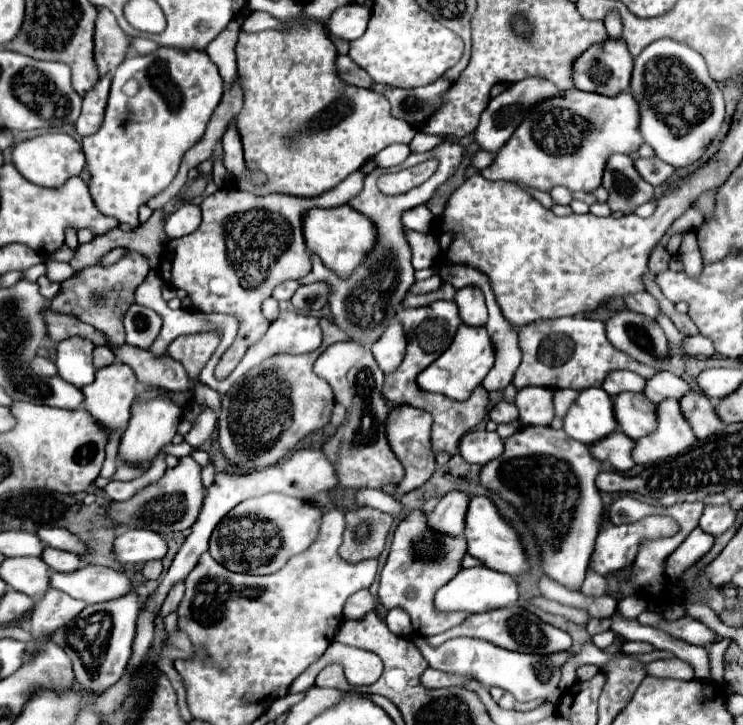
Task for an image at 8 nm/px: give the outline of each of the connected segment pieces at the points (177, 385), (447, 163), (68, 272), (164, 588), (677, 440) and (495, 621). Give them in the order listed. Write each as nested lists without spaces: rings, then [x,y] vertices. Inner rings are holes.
[[[125,344],[115,350],[115,358],[117,358],[117,362],[131,366],[137,380],[143,386],[157,386],[157,388],[165,388],[169,392],[189,394],[199,384],[197,380],[189,378],[189,374],[177,360],[173,360],[169,356],[155,358],[149,350],[141,350],[141,348]]]
[[[445,140],[443,144],[435,146],[433,150],[429,152],[423,152],[423,154],[411,154],[403,164],[399,166],[393,166],[393,168],[375,168],[371,174],[367,174],[365,178],[365,188],[359,196],[355,196],[349,204],[363,212],[365,216],[369,216],[375,226],[379,226],[379,246],[375,246],[375,254],[371,254],[371,258],[367,258],[367,262],[355,270],[355,274],[349,278],[349,280],[341,280],[341,278],[335,278],[335,274],[331,274],[331,270],[327,270],[323,266],[323,262],[313,254],[313,270],[301,278],[299,282],[301,284],[313,284],[313,282],[325,282],[329,288],[331,288],[331,298],[329,298],[329,306],[331,306],[331,312],[333,312],[333,320],[335,324],[341,328],[341,330],[347,330],[347,334],[351,334],[351,340],[355,342],[361,342],[363,346],[371,346],[381,334],[383,330],[395,322],[395,314],[397,314],[397,308],[401,306],[401,300],[403,296],[409,292],[409,288],[415,284],[415,270],[411,266],[411,248],[405,240],[405,234],[403,234],[403,224],[401,224],[401,212],[409,210],[409,208],[415,208],[419,204],[425,204],[433,192],[437,190],[437,186],[441,186],[453,172],[455,168],[459,166],[463,158],[463,148],[455,142],[449,142]],[[433,156],[437,156],[439,160],[439,168],[435,170],[435,174],[423,182],[421,186],[401,194],[401,196],[387,196],[383,194],[379,188],[377,188],[377,178],[385,172],[399,172],[403,168],[409,168],[409,166],[415,166],[423,160],[431,160]]]
[[[47,260],[45,262],[45,266],[47,266],[47,278],[51,280],[51,282],[65,282],[65,280],[69,280],[73,274],[75,274],[75,270],[69,266],[69,264],[65,264],[65,262],[55,262],[55,260]]]
[[[299,448],[291,454],[290,458],[283,458],[281,462],[277,463],[277,466],[269,466],[269,468],[263,468],[259,472],[249,472],[249,474],[229,474],[229,472],[217,472],[215,474],[215,482],[209,486],[207,494],[205,494],[205,502],[203,502],[203,508],[201,508],[201,514],[197,518],[197,522],[191,526],[191,534],[187,536],[187,540],[183,542],[181,550],[177,552],[171,568],[167,570],[165,578],[161,580],[157,592],[151,596],[151,602],[143,606],[141,610],[141,616],[139,616],[139,622],[137,622],[137,636],[135,636],[135,642],[133,642],[133,656],[131,656],[131,662],[127,666],[127,672],[135,672],[145,660],[147,660],[147,652],[151,648],[151,642],[153,642],[153,618],[155,614],[159,612],[169,588],[175,584],[175,582],[181,582],[187,578],[187,574],[195,568],[199,556],[207,550],[207,542],[209,542],[209,536],[213,532],[213,528],[219,524],[219,520],[229,512],[233,510],[239,502],[247,500],[247,498],[255,498],[255,496],[263,496],[267,492],[283,492],[287,496],[295,496],[295,498],[303,498],[303,500],[311,500],[315,494],[319,492],[325,492],[325,490],[331,490],[335,488],[339,482],[337,474],[335,474],[335,468],[333,464],[329,462],[329,458],[321,452],[321,450],[313,450],[313,448]]]
[[[667,398],[657,404],[657,428],[645,438],[635,440],[631,458],[637,464],[655,464],[671,456],[689,452],[697,438],[691,432],[691,426],[685,422],[679,402]]]
[[[511,606],[511,608],[497,608],[497,610],[489,610],[489,612],[481,612],[481,614],[469,614],[465,618],[465,622],[461,622],[459,626],[449,628],[447,632],[441,632],[437,636],[427,636],[427,644],[429,646],[439,646],[449,638],[457,638],[457,636],[471,636],[471,638],[483,638],[493,642],[495,646],[507,648],[507,650],[517,650],[517,652],[531,652],[531,654],[551,654],[551,652],[559,652],[559,650],[569,650],[571,648],[571,636],[543,620],[539,620],[535,614],[527,612],[523,606]]]

